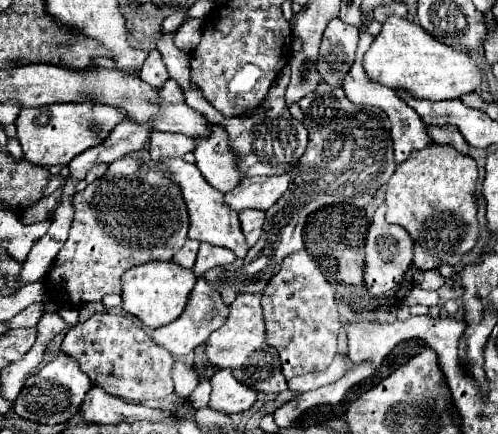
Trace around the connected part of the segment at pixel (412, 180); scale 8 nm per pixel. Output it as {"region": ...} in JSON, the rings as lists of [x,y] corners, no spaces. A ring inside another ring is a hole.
{"region":[[[427,145],[397,165],[387,183],[387,223],[401,225],[413,239],[417,269],[429,271],[443,265],[459,267],[465,253],[473,251],[479,241],[477,223],[477,163],[475,159],[457,153],[449,145]]]}

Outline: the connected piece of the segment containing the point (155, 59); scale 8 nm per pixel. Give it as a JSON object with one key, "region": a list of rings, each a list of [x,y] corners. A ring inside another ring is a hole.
{"region":[[[153,49],[147,57],[147,61],[143,63],[143,69],[139,73],[139,77],[149,83],[153,89],[161,89],[165,85],[165,81],[169,79],[169,73],[167,73],[167,67],[159,55],[157,49]]]}

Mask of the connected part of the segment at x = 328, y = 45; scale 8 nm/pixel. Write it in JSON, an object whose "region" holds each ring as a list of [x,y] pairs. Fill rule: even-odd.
{"region":[[[333,19],[327,25],[317,59],[317,71],[323,83],[329,83],[331,87],[343,85],[343,79],[355,61],[357,39],[357,29],[341,19]]]}

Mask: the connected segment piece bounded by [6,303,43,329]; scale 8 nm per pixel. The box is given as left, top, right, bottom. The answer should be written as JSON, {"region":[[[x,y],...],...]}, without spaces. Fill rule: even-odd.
{"region":[[[34,303],[29,305],[23,311],[19,312],[15,317],[7,320],[9,329],[22,327],[35,327],[43,314],[42,303]]]}

